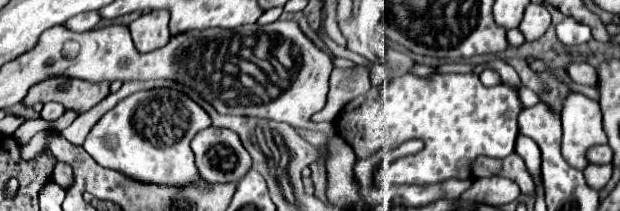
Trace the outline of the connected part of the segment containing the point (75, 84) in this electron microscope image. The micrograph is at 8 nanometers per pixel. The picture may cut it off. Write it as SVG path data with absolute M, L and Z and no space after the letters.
M49 77L41 83L35 83L27 97L25 105L35 105L39 103L49 103L57 101L63 103L65 109L69 109L69 103L73 103L73 111L85 113L89 111L95 103L103 101L109 95L109 83L89 83L83 79L71 79L71 77Z

